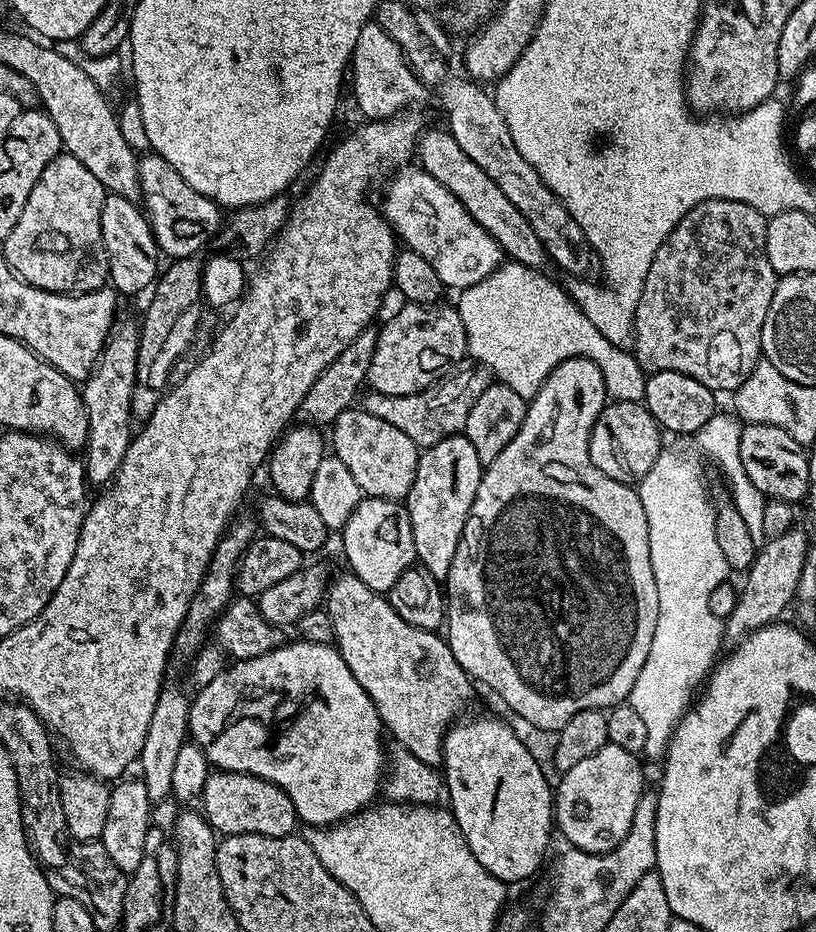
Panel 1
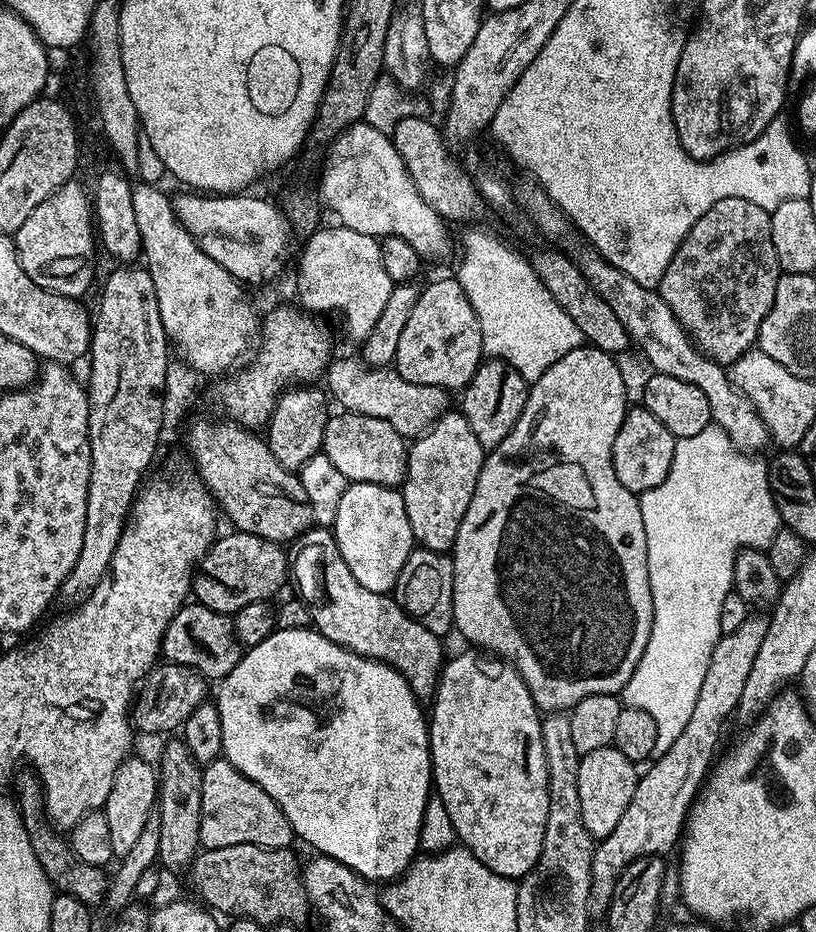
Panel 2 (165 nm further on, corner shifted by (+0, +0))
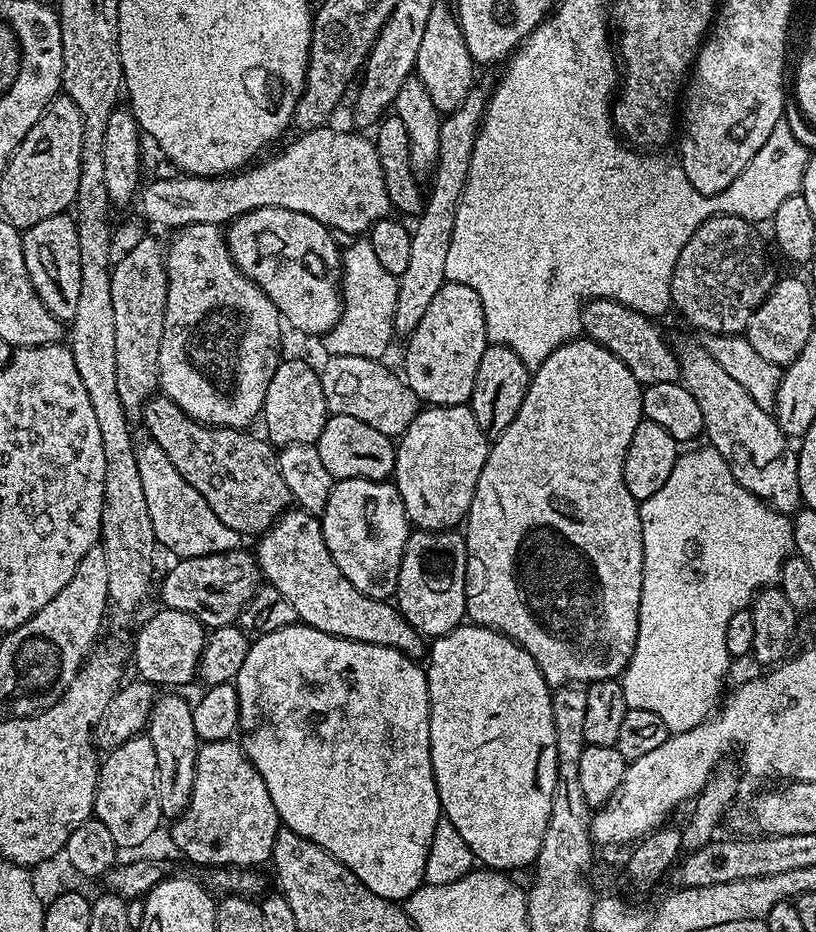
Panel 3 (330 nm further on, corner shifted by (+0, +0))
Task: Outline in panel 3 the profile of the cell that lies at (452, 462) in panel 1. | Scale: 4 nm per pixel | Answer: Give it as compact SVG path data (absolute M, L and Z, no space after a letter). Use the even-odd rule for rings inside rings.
M462 404L428 406L416 413L410 426L395 445L394 483L400 500L404 503L404 512L417 529L438 532L452 530L465 523L474 498L474 490L478 486L478 478L482 474L482 466L486 466L489 447L489 437L485 436L478 426L471 407Z

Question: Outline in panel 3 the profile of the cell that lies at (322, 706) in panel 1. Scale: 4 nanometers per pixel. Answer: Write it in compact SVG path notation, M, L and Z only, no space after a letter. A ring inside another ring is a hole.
M297 622L286 626L282 630L274 630L270 634L261 636L251 641L248 652L244 656L244 661L240 663L239 670L236 671L235 686L238 690L238 698L240 699L240 719L243 727L248 728L265 728L272 736L248 736L242 740L242 747L245 756L251 760L252 764L258 770L258 774L262 774L262 778L266 782L266 790L270 790L270 798L276 807L276 815L280 818L283 827L289 828L291 832L296 832L302 838L313 840L315 844L320 845L322 850L326 850L338 862L342 862L352 873L359 878L361 884L366 885L374 894L378 894L384 900L393 902L403 902L408 897L418 891L425 883L425 872L427 870L427 858L430 854L431 842L434 838L436 827L442 819L442 809L440 806L440 795L436 789L436 779L434 778L434 770L432 769L432 755L430 754L430 722L428 721L428 674L423 667L420 668L411 660L407 651L399 648L387 648L385 644L367 644L366 642L358 642L357 640L343 640L340 636L331 636L317 628L311 628L310 625Z

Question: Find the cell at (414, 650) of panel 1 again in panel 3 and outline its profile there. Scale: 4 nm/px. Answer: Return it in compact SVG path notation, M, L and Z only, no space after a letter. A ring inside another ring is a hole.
M303 510L285 511L279 519L273 521L271 527L259 537L260 545L256 548L256 564L265 576L267 583L280 592L296 611L297 617L311 628L322 630L331 636L340 636L343 640L357 640L367 644L385 644L387 648L412 650L422 637L416 629L408 625L408 621L400 615L391 603L374 600L364 596L340 573L336 563L326 550L324 535L320 530L319 519L313 513Z

